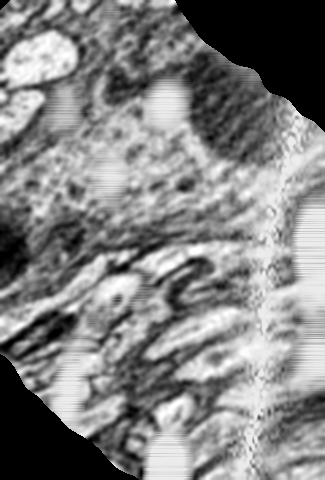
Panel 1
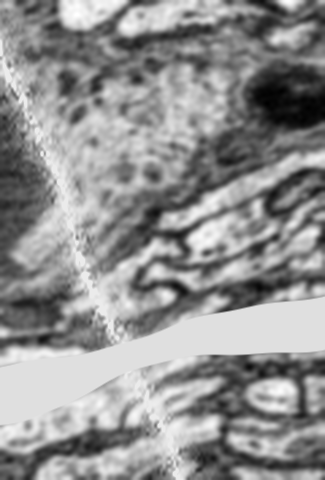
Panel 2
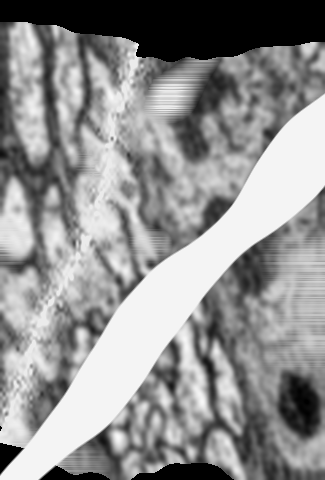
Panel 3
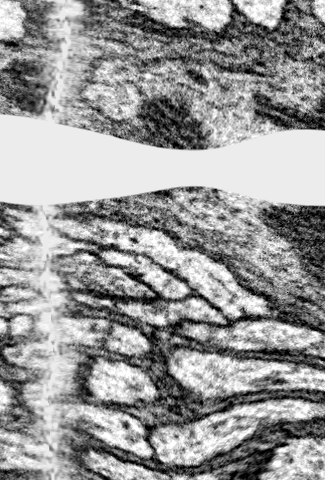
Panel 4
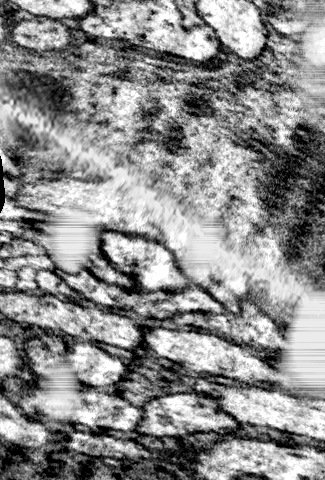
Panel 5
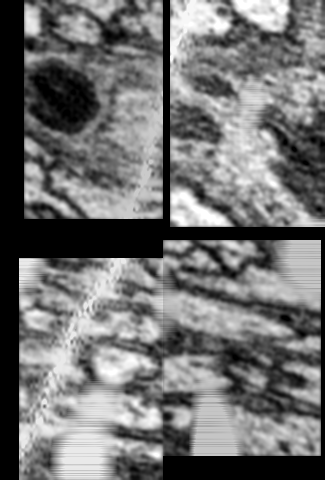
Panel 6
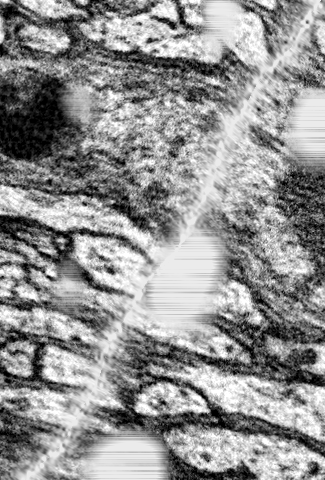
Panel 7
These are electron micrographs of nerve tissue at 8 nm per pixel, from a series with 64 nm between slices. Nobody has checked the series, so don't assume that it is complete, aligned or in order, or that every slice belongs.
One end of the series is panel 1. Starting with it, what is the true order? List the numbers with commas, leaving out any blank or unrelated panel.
1, 2, 7, 5, 6, 4, 3

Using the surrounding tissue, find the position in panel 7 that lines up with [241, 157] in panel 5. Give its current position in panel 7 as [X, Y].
[260, 156]

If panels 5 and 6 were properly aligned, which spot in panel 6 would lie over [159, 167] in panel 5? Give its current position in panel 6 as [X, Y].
[177, 149]

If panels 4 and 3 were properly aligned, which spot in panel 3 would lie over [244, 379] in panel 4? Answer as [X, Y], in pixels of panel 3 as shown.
[28, 118]

